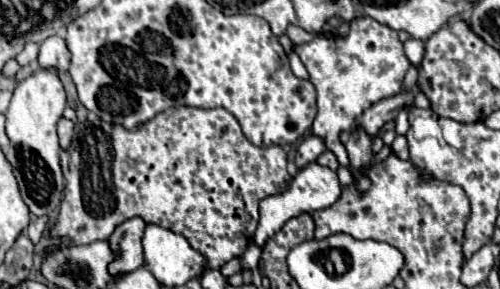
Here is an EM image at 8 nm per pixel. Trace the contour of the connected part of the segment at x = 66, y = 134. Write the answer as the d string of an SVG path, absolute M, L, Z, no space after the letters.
M61 117L61 119L59 119L59 125L57 125L57 133L59 133L61 147L67 149L67 147L71 145L71 139L73 139L73 121Z

